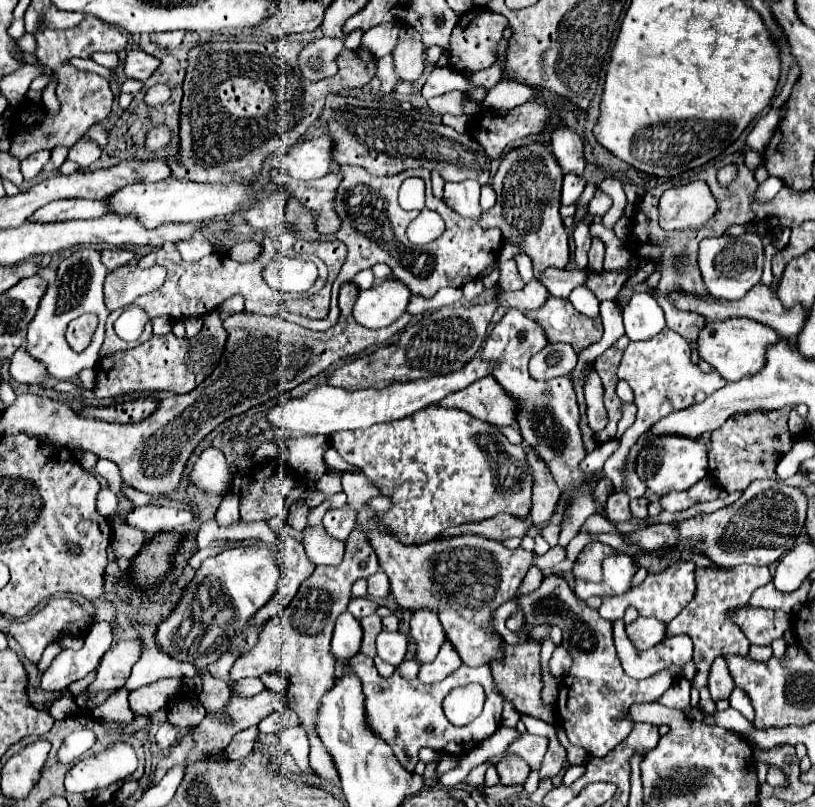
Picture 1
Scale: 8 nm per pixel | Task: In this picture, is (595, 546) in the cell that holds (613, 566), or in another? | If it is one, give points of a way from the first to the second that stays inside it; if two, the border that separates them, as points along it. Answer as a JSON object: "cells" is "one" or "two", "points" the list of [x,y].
{"cells":"two","points":[[573,578],[585,579],[592,583],[601,583],[601,580],[603,580],[602,565],[604,559],[607,559],[609,556],[612,555],[621,554]]}

